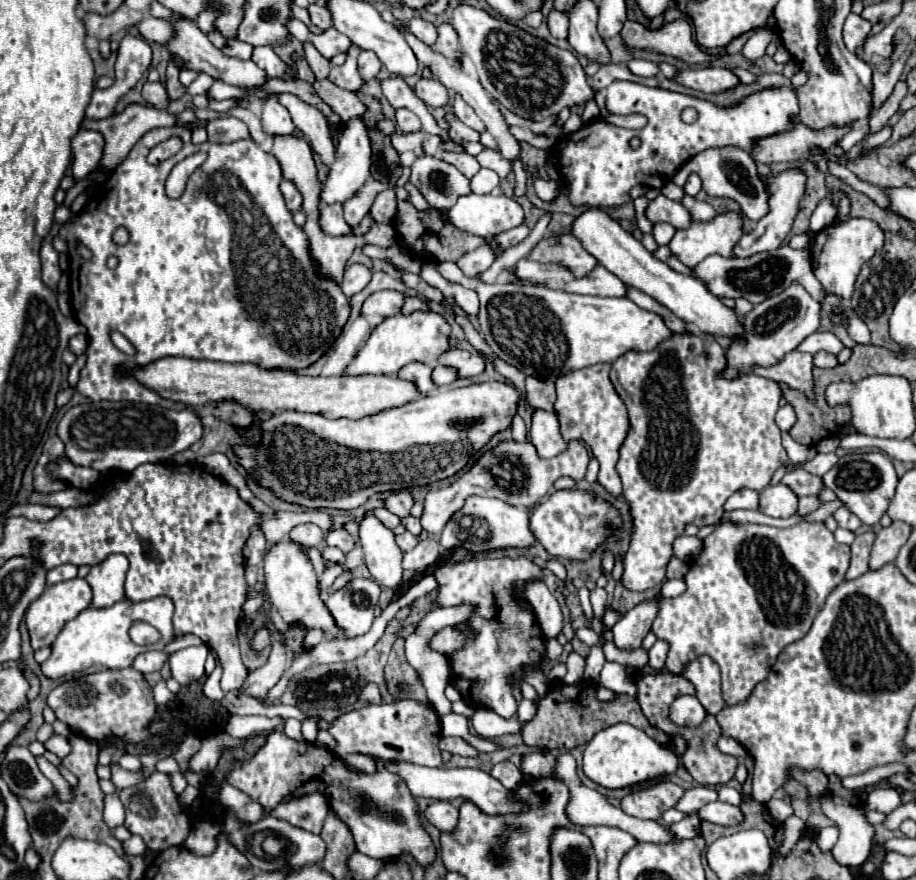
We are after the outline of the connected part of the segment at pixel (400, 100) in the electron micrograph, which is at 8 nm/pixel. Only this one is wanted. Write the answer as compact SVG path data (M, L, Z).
M390 77L390 79L380 81L380 87L382 87L384 96L392 107L406 107L406 109L414 111L414 113L420 117L422 129L424 129L426 133L438 133L442 139L448 139L446 131L442 131L442 129L438 127L438 123L436 123L434 117L430 115L428 107L426 107L420 99L416 99L414 91L406 85L404 79L400 79L400 77Z

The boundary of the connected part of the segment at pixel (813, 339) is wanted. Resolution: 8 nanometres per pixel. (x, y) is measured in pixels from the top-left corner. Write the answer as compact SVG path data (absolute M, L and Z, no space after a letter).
M816 331L816 333L808 335L808 337L798 345L798 351L806 351L806 353L812 353L812 355L818 353L818 351L828 351L828 353L838 355L842 347L844 347L844 345L842 345L832 333L820 333L820 331Z

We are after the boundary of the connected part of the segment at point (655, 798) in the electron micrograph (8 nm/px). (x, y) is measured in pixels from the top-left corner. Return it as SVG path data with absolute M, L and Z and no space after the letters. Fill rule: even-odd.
M660 781L656 785L644 787L622 799L620 807L638 819L660 819L664 811L674 807L684 795L684 789L670 781Z

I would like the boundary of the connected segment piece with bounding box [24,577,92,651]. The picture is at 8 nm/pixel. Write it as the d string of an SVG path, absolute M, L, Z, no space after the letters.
M68 579L68 581L62 581L62 583L56 583L52 587L48 587L44 591L42 597L38 597L36 601L30 603L28 611L26 611L26 627L28 627L28 633L30 633L30 641L32 641L32 649L42 649L42 647L48 647L56 641L56 637L60 635L60 631L64 629L64 625L74 619L80 611L88 609L90 607L90 601L92 601L92 589L88 585L86 579Z

